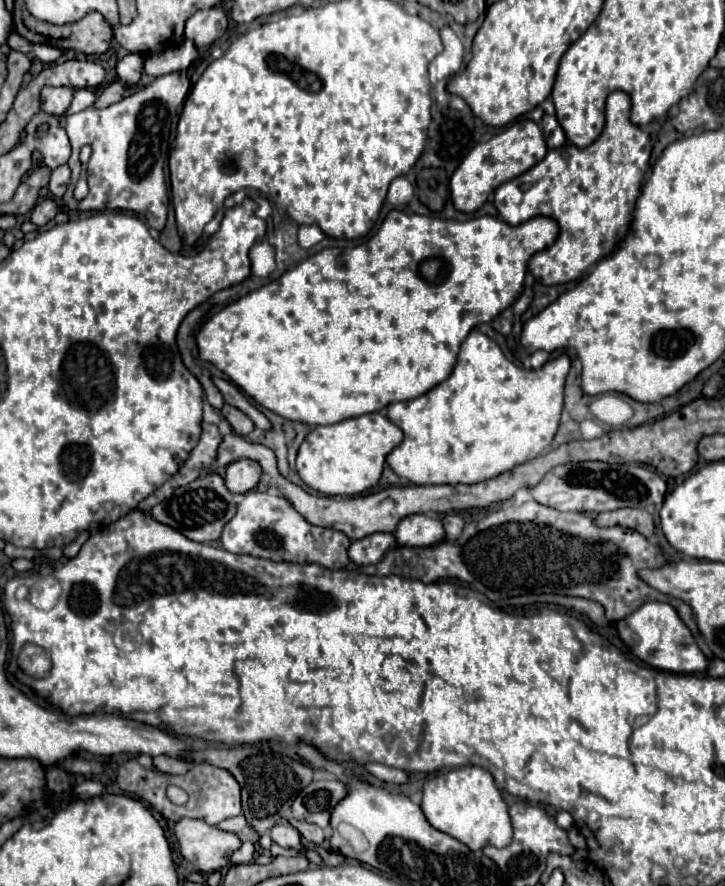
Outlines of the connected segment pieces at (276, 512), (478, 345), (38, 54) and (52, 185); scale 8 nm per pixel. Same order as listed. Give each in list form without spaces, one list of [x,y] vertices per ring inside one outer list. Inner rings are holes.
[[[249,491],[237,505],[235,517],[223,527],[219,541],[221,547],[231,553],[251,555],[259,559],[287,563],[317,563],[325,569],[345,569],[351,565],[347,557],[347,547],[351,545],[351,541],[341,531],[309,525],[283,495],[275,495],[271,491]]]
[[[473,329],[463,341],[457,355],[457,365],[447,381],[413,401],[391,403],[387,407],[387,417],[405,433],[403,441],[387,455],[387,465],[399,477],[405,477],[415,485],[471,485],[535,459],[551,445],[557,433],[563,411],[563,385],[569,367],[569,357],[559,355],[547,361],[541,369],[521,369],[503,355],[495,341],[491,341],[479,329]]]
[[[34,44],[33,55],[43,63],[55,63],[62,55],[62,51],[51,45]]]
[[[59,165],[57,169],[53,169],[51,181],[49,181],[49,191],[51,191],[51,195],[57,197],[57,199],[63,197],[69,179],[71,179],[71,169],[69,169],[69,165]]]

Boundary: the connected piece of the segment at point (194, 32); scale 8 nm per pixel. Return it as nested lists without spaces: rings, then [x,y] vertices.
[[[211,7],[193,13],[185,23],[185,37],[191,39],[199,49],[209,47],[221,39],[227,29],[227,15],[221,7]]]

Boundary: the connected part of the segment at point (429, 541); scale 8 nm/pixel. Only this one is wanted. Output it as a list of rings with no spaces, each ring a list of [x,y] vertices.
[[[415,514],[399,521],[395,529],[397,545],[407,547],[431,547],[445,537],[443,525],[439,517],[429,517],[425,514]]]

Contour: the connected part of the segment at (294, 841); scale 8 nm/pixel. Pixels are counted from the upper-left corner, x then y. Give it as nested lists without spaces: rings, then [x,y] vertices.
[[[281,823],[281,825],[275,825],[271,831],[269,831],[273,843],[277,843],[279,847],[299,847],[301,845],[301,835],[295,827],[291,827],[289,823]]]

